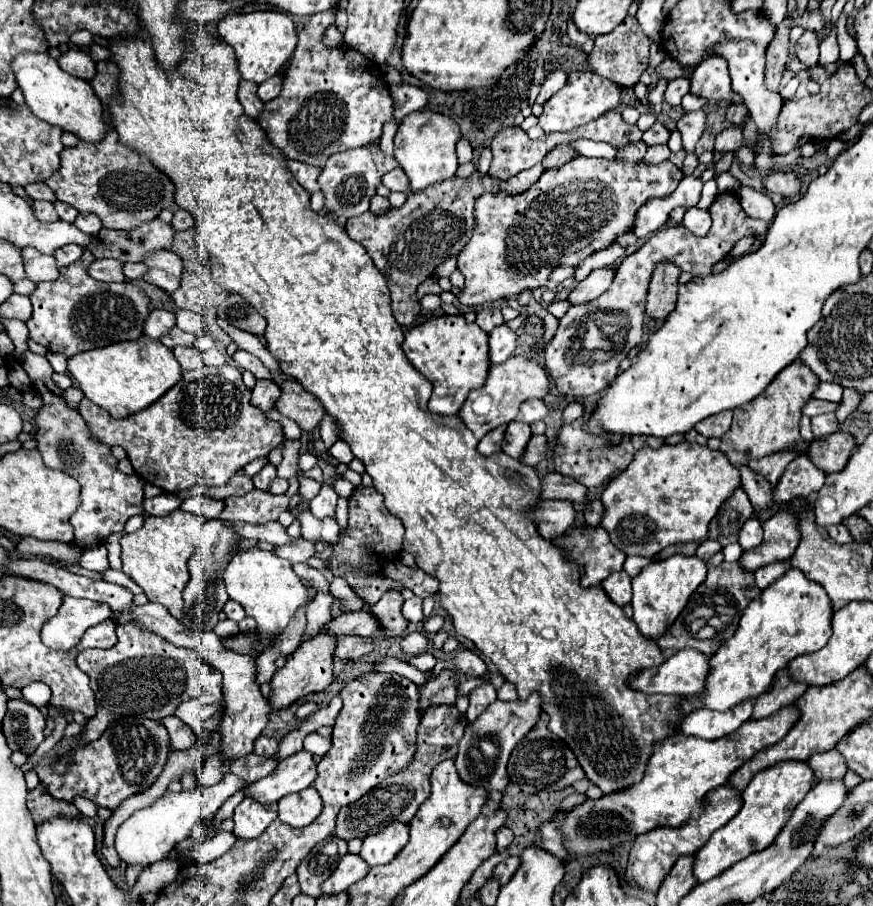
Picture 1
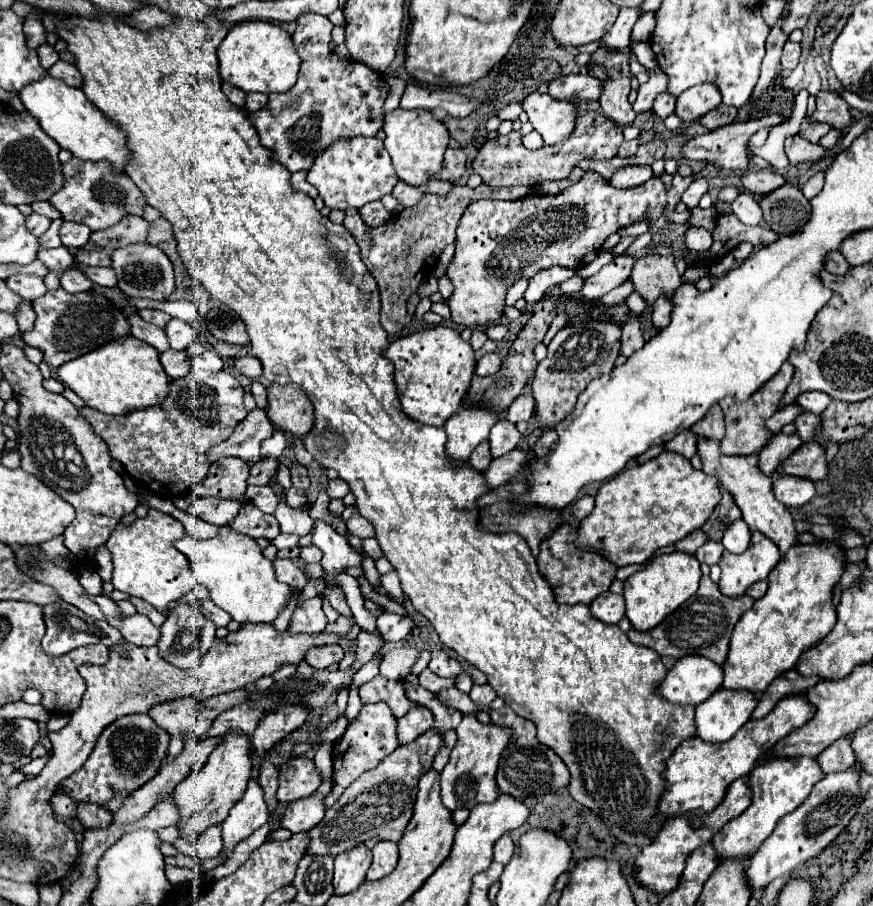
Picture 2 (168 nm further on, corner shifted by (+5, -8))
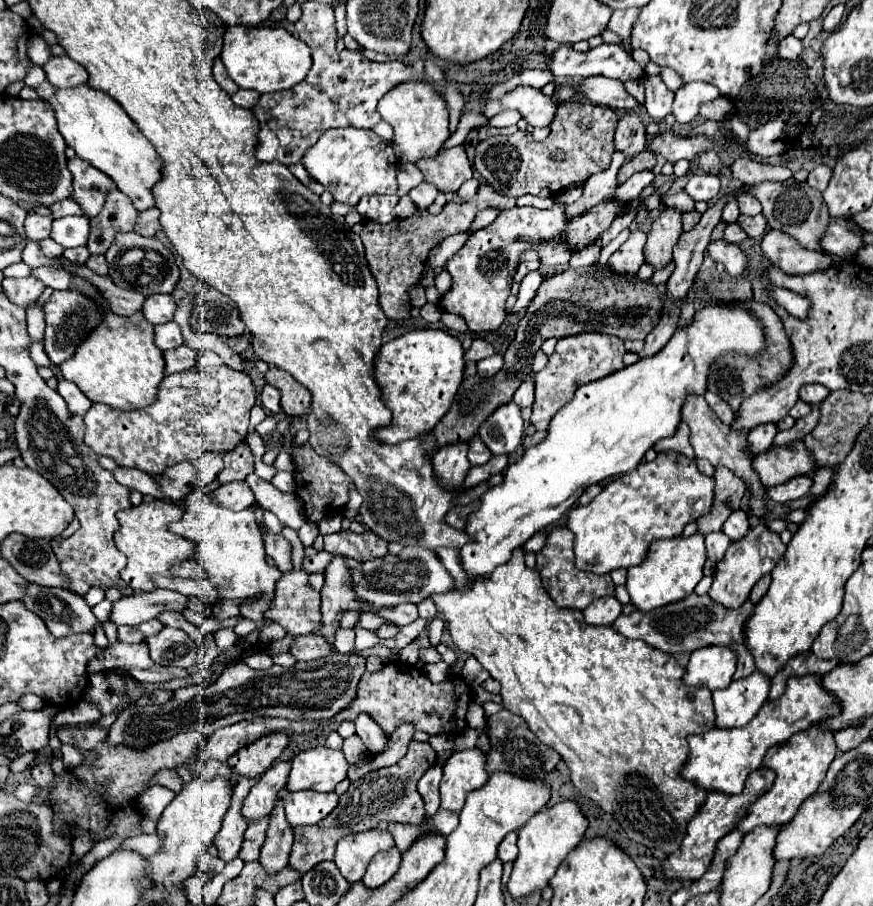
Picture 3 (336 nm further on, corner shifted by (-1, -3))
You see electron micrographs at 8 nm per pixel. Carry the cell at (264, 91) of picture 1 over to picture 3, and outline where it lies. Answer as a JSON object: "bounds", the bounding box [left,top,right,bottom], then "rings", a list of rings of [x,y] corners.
{"bounds":[232,89,260,109],"rings":[[[240,89],[238,93],[232,95],[232,101],[240,107],[246,107],[246,109],[252,109],[258,103],[258,99],[260,99],[260,95],[254,93],[252,89]]]}

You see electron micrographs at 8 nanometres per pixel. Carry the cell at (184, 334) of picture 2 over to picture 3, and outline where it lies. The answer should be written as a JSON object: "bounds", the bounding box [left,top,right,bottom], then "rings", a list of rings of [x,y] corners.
{"bounds":[154,321,184,351],"rings":[[[170,321],[170,323],[164,323],[164,325],[154,327],[154,333],[156,333],[156,345],[162,351],[176,349],[176,347],[180,347],[184,343],[182,329],[180,329],[180,325],[176,321]]]}

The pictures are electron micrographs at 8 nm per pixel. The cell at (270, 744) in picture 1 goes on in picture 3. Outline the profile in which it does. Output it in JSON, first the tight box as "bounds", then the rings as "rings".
{"bounds":[260,793,292,871],"rings":[[[282,793],[278,795],[278,801],[274,809],[270,811],[270,825],[266,831],[266,841],[260,851],[260,861],[270,871],[278,871],[288,865],[288,855],[292,849],[292,827],[288,825],[282,809]]]}

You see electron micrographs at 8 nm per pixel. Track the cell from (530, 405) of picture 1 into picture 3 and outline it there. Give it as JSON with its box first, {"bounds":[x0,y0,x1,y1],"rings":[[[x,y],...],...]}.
{"bounds":[514,381,534,409],"rings":[[[524,381],[518,391],[514,393],[514,403],[524,409],[524,407],[532,407],[534,403],[534,381]]]}

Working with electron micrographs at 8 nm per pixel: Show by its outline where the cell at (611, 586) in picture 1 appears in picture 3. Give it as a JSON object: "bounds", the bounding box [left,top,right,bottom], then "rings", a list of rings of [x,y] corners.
{"bounds":[582,597,622,625],"rings":[[[600,597],[598,601],[592,601],[582,613],[590,625],[612,625],[622,613],[622,603],[616,597]]]}

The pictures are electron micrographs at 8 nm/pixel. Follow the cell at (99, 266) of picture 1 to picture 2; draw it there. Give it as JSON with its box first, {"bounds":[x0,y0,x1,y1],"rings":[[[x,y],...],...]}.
{"bounds":[60,270,92,294],"rings":[[[68,270],[60,276],[60,286],[70,292],[70,294],[76,294],[76,292],[88,292],[92,288],[92,282],[78,270]]]}

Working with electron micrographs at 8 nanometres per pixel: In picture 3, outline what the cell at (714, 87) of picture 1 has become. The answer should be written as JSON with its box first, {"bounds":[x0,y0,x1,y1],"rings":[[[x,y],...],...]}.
{"bounds":[672,81,720,123],"rings":[[[702,81],[686,83],[684,87],[680,87],[676,91],[672,113],[678,123],[690,123],[696,119],[702,103],[714,101],[718,97],[720,97],[720,93],[718,93],[718,89],[714,89],[714,85],[706,85]]]}

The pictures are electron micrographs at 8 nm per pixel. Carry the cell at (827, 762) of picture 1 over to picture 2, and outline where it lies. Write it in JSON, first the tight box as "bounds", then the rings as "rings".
{"bounds":[818,736,856,772],"rings":[[[844,736],[840,740],[836,740],[834,744],[830,744],[820,756],[818,756],[818,764],[822,768],[822,772],[840,772],[846,770],[848,766],[852,766],[856,762],[854,754],[852,754],[852,736]]]}

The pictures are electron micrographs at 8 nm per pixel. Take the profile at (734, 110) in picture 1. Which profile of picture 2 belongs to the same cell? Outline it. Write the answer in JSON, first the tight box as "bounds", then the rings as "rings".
{"bounds":[700,104,738,130],"rings":[[[720,104],[720,106],[716,106],[714,110],[710,110],[708,114],[704,114],[704,116],[700,118],[700,124],[702,124],[704,128],[708,128],[708,130],[716,130],[716,128],[720,128],[720,126],[726,126],[726,124],[734,122],[736,116],[738,116],[738,108]]]}

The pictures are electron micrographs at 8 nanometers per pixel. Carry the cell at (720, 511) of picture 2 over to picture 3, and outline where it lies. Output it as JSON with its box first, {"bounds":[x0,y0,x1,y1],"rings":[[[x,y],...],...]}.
{"bounds":[714,467,746,511],"rings":[[[716,467],[714,479],[716,479],[716,495],[714,495],[716,501],[722,501],[722,503],[730,505],[732,511],[738,511],[744,491],[746,491],[744,481],[726,467]]]}

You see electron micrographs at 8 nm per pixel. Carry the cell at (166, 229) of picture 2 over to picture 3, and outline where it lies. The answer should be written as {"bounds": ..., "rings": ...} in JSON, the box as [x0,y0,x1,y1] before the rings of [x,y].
{"bounds":[134,207,162,237],"rings":[[[156,207],[152,209],[146,209],[138,215],[138,223],[134,227],[134,231],[138,235],[144,235],[144,237],[154,237],[158,231],[162,229],[160,225],[160,211]]]}

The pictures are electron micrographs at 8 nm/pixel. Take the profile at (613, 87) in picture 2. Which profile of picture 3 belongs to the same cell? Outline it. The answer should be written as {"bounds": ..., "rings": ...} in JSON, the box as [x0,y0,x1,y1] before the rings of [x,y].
{"bounds":[614,113,646,159],"rings":[[[626,113],[620,117],[616,135],[614,135],[616,149],[626,155],[626,159],[632,159],[640,151],[646,149],[646,133],[642,121],[634,113]]]}

